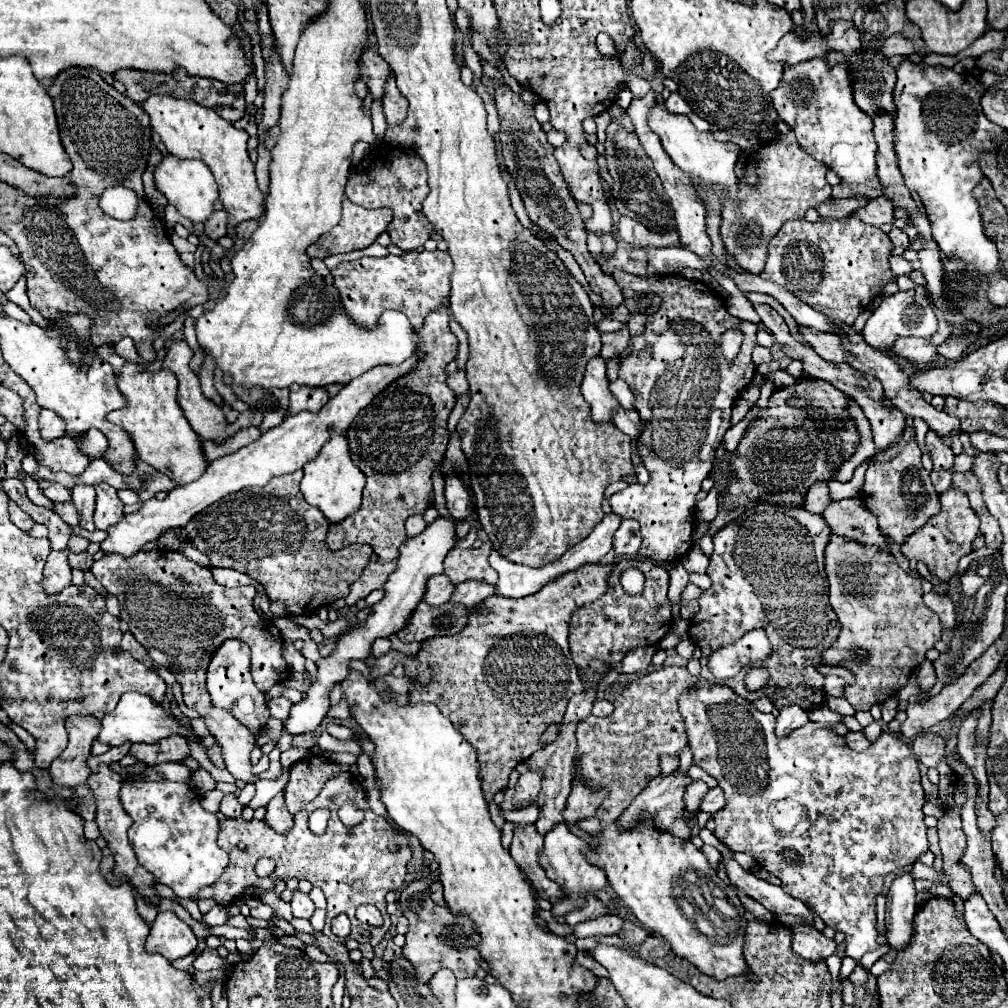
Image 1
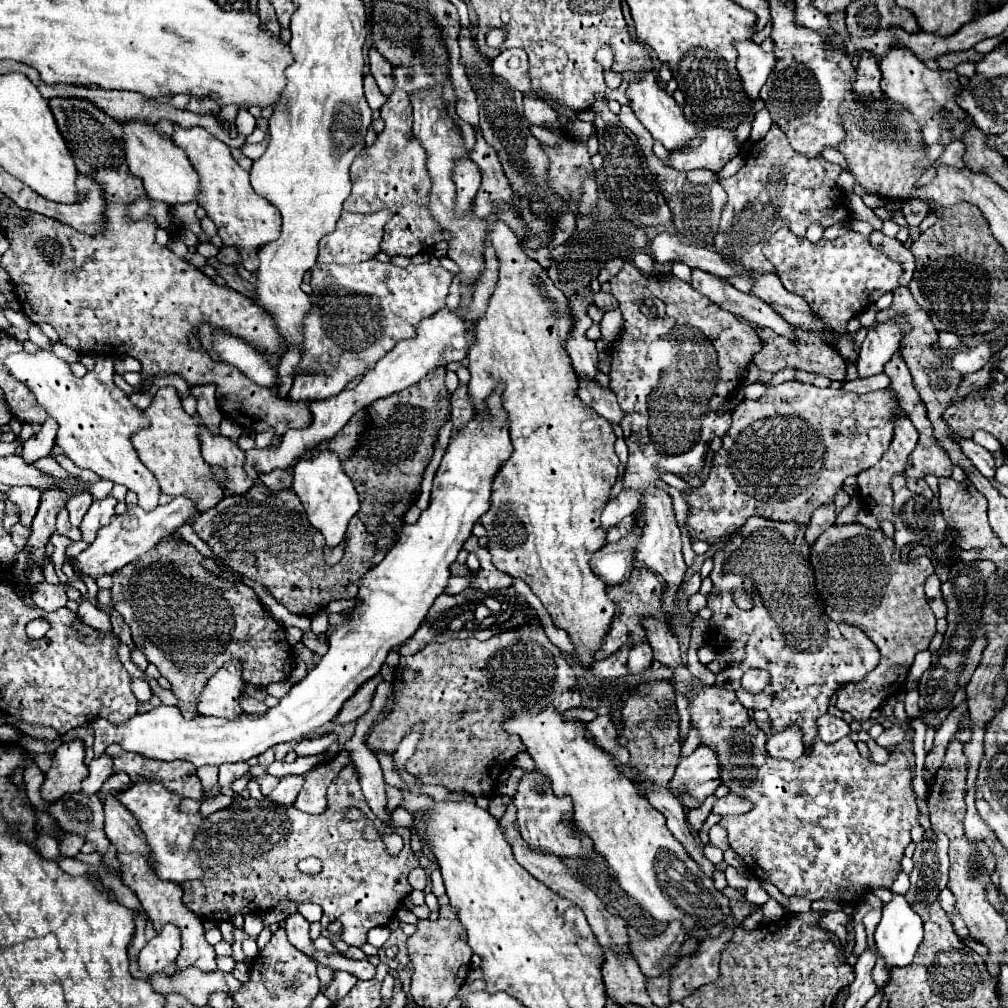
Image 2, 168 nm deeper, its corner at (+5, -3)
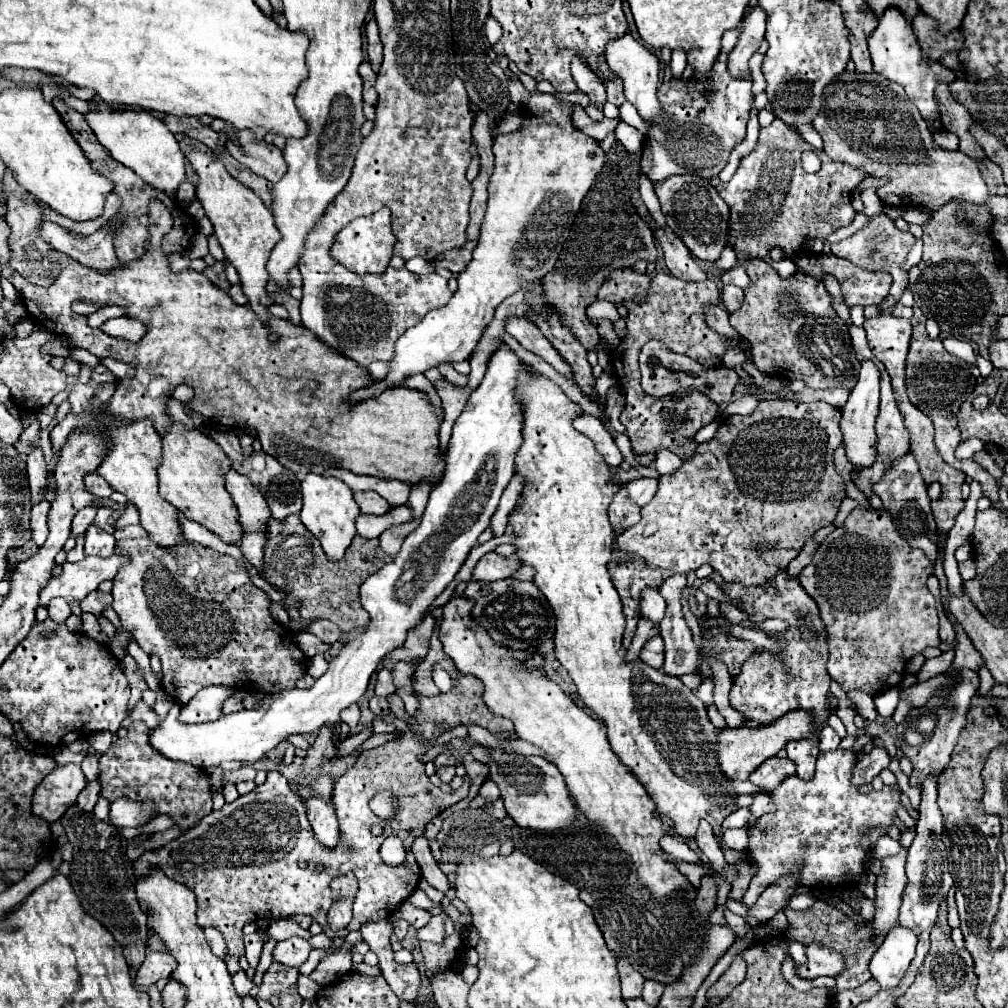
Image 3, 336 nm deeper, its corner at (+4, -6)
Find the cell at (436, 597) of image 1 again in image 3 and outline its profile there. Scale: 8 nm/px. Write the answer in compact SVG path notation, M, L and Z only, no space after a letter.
M486 553L478 565L472 571L474 581L496 581L514 575L518 567L522 567L524 561L516 561L516 555L502 557L498 553Z

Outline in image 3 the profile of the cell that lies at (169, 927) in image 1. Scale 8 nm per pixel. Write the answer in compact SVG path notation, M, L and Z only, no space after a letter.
M150 953L144 963L140 965L134 983L136 985L154 985L160 979L166 979L172 975L172 971L176 969L176 959L172 957L172 953Z

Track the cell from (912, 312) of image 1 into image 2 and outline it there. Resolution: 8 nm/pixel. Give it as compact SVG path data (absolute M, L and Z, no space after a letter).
M895 316L887 322L875 322L867 328L867 336L859 350L857 370L861 378L873 376L883 372L885 364L891 360L895 352L899 352L903 334L909 334L911 324L907 322L907 316Z

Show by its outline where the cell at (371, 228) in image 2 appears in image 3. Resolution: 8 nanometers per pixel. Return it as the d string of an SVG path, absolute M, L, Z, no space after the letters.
M380 209L374 215L368 217L358 217L354 221L350 221L338 235L336 241L332 245L332 257L336 261L340 261L342 265L346 265L346 269L350 269L352 273L358 275L366 275L366 273L384 273L390 257L392 257L392 249L394 249L396 237L392 233L392 223L390 223L390 209Z

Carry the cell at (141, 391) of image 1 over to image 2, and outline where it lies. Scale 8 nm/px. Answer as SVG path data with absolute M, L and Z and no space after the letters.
M173 386L159 388L159 392L153 396L149 408L141 410L141 414L143 414L143 418L149 420L149 428L137 430L131 436L131 444L137 450L141 462L157 478L161 492L171 494L171 496L185 494L185 496L197 500L199 512L213 508L225 496L225 492L209 478L211 466L203 460L201 450L199 450L197 420L183 410L177 390Z

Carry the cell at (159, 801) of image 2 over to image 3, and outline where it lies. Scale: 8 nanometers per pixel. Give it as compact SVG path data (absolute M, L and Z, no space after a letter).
M116 799L110 803L110 823L114 827L142 827L154 815L152 803L140 803L130 799Z

